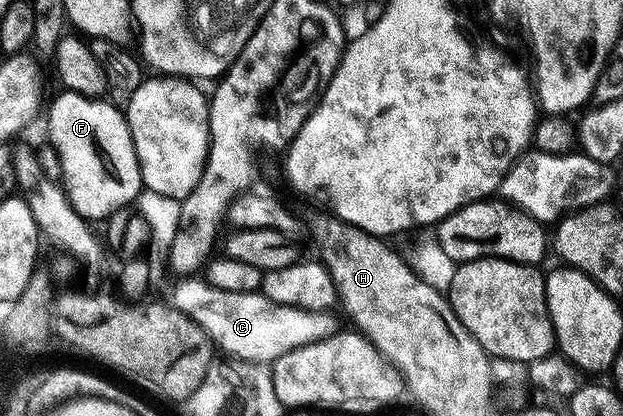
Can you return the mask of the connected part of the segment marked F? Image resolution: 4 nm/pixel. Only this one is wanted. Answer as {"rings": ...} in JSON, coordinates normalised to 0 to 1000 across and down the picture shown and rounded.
{"rings":[[[96,221],[77,269],[75,339],[93,365],[93,385],[100,385],[100,454],[109,469],[109,486],[136,529],[173,524],[228,466],[225,387],[212,344],[205,288],[194,267],[191,274],[185,262],[191,264],[173,240]]]}

